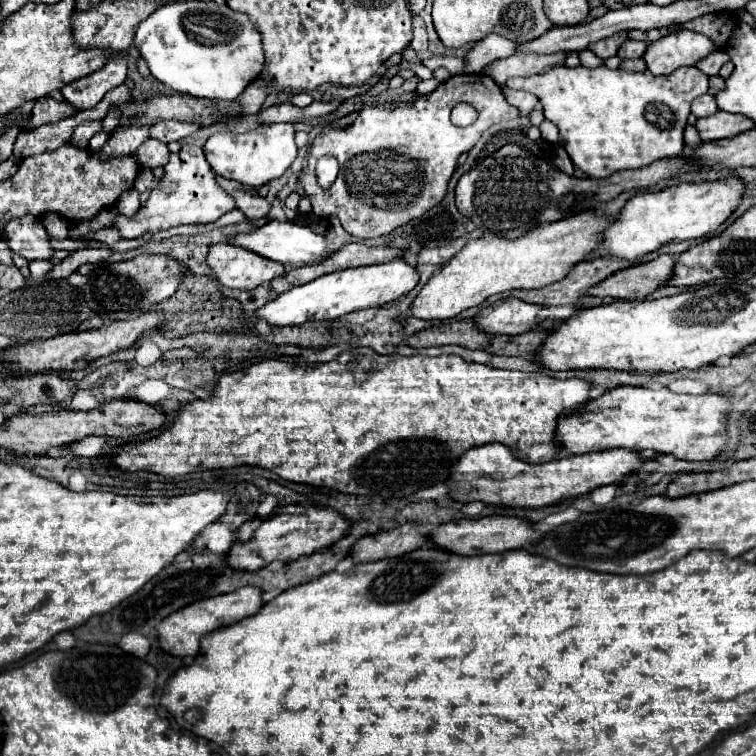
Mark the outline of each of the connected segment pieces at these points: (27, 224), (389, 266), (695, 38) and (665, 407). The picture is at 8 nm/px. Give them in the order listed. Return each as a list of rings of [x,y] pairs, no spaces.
[[[31,214],[7,222],[1,240],[5,240],[15,254],[27,260],[49,260],[55,254],[41,218]]]
[[[395,258],[383,264],[337,270],[333,274],[319,276],[309,284],[279,294],[275,300],[257,310],[257,318],[275,326],[299,326],[309,320],[333,320],[361,308],[379,308],[395,302],[397,298],[409,294],[417,286],[417,282],[419,272],[403,258]]]
[[[693,30],[671,32],[647,44],[643,60],[653,76],[667,76],[681,66],[693,66],[715,50],[713,42]]]
[[[617,386],[557,422],[555,442],[571,454],[629,448],[673,454],[679,460],[711,460],[725,448],[725,416],[729,400],[723,394],[675,394],[669,388]]]

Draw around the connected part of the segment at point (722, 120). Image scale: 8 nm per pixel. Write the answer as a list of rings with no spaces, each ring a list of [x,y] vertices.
[[[717,112],[707,118],[699,118],[695,124],[701,140],[723,140],[731,138],[735,134],[741,134],[745,130],[755,128],[755,124],[749,118],[743,118],[741,114],[729,114],[729,112]]]

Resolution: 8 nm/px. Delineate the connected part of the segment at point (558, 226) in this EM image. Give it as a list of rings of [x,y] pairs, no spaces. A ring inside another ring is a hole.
[[[593,210],[563,218],[551,224],[539,224],[515,240],[491,236],[477,238],[445,266],[441,266],[423,286],[411,306],[411,314],[423,320],[445,320],[459,312],[479,306],[493,294],[515,288],[545,288],[563,280],[573,266],[583,262],[603,240],[603,230],[609,226],[609,216],[597,216]]]

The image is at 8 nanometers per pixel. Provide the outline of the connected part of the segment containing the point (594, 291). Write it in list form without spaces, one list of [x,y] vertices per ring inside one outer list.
[[[657,256],[655,260],[635,264],[631,268],[619,270],[605,278],[603,282],[587,290],[589,296],[599,298],[621,298],[621,300],[643,300],[647,294],[657,290],[667,282],[673,270],[671,256]]]

